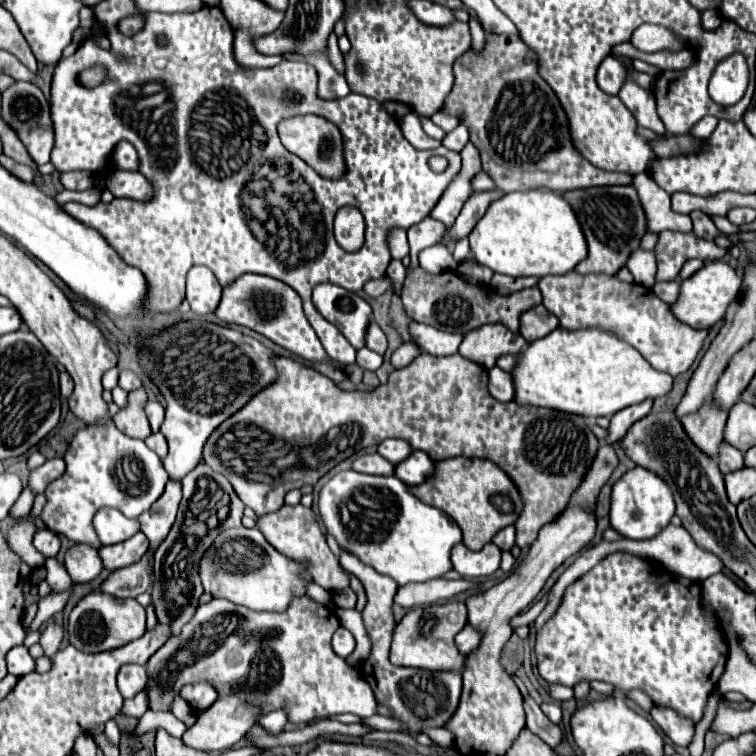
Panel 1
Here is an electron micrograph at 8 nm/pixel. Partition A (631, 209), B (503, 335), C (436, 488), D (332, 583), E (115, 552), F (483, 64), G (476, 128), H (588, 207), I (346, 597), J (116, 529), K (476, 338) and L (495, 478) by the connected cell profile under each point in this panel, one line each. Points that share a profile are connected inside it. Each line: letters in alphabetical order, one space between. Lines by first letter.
A H
B K
C L
D
E
F G
I
J

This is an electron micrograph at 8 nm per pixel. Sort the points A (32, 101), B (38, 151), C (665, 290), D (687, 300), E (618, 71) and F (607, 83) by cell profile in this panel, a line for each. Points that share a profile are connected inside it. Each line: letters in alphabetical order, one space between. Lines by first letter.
A B
C
D
E F

